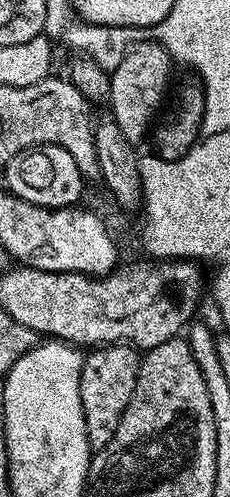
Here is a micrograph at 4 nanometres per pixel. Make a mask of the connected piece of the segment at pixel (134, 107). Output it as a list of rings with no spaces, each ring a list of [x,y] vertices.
[[[155,39],[142,41],[133,44],[124,54],[122,63],[118,63],[118,67],[110,73],[112,79],[108,96],[110,112],[118,127],[122,127],[122,135],[126,135],[126,139],[130,139],[133,143],[140,143],[143,137],[145,140],[149,136],[154,118],[165,104],[166,94],[169,92],[168,80],[172,77],[172,60],[174,60],[173,54],[166,52],[159,41]]]

